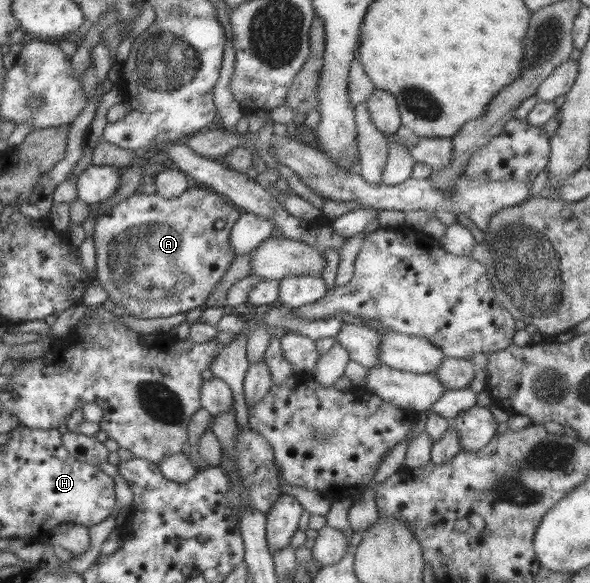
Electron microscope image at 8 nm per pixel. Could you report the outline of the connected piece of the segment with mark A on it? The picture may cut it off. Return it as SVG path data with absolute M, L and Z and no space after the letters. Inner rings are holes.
M195 182L172 199L136 191L113 205L108 212L101 212L94 223L92 241L96 255L96 280L116 307L122 307L136 319L168 317L202 307L236 257L228 244L228 237L240 214L240 209L227 199L222 201L222 197L208 186ZM217 219L224 222L224 227L218 231L213 227Z

